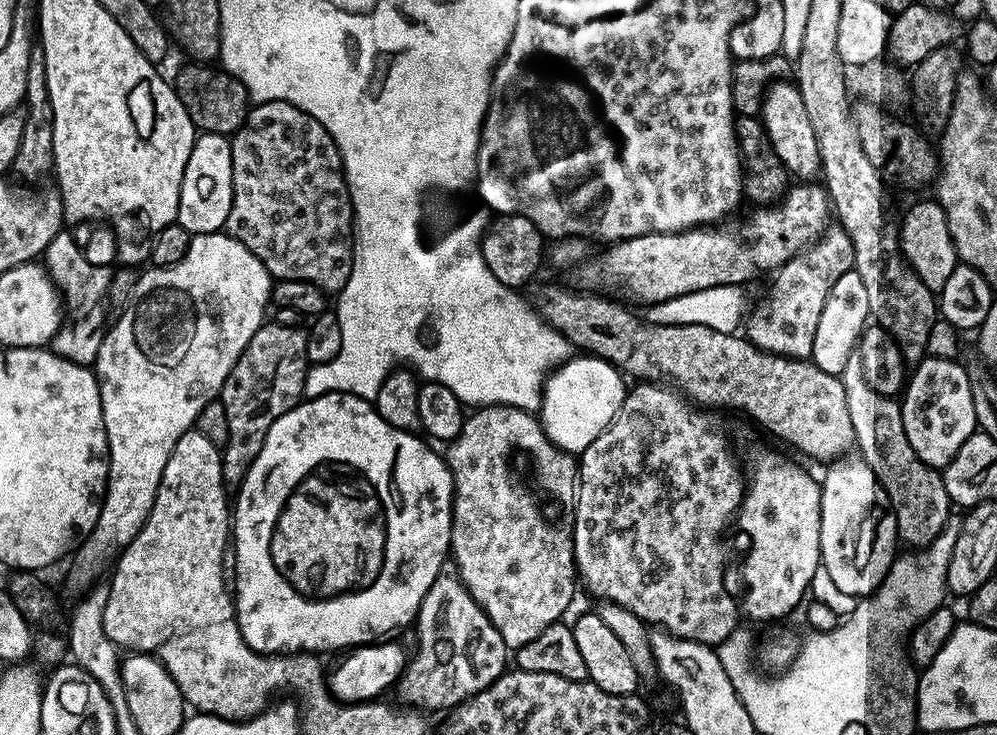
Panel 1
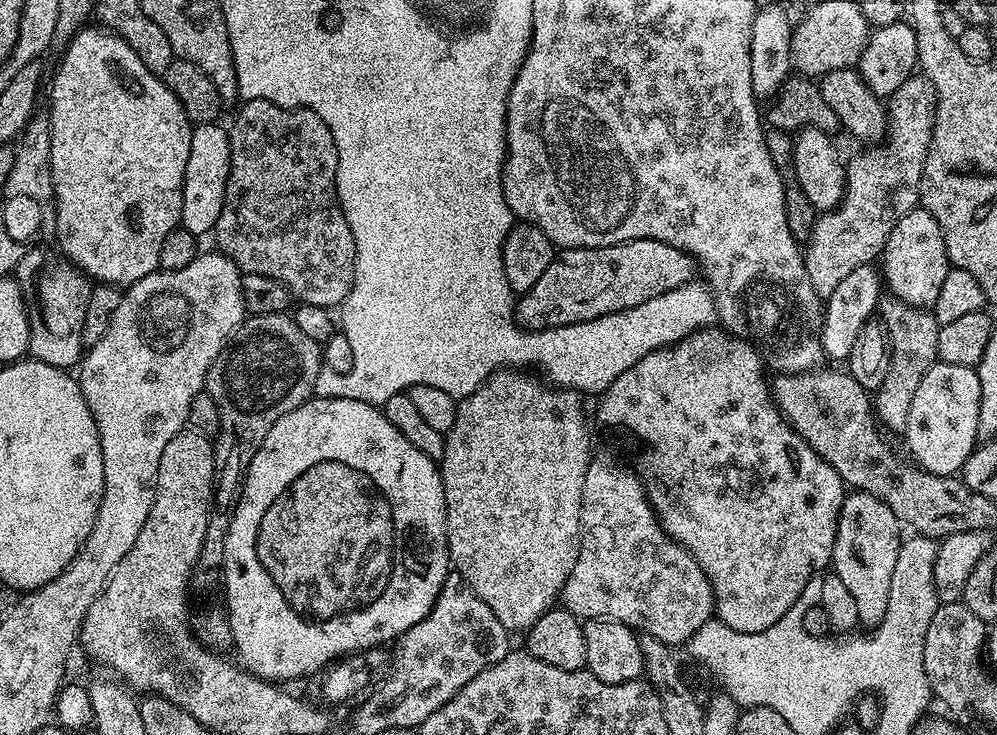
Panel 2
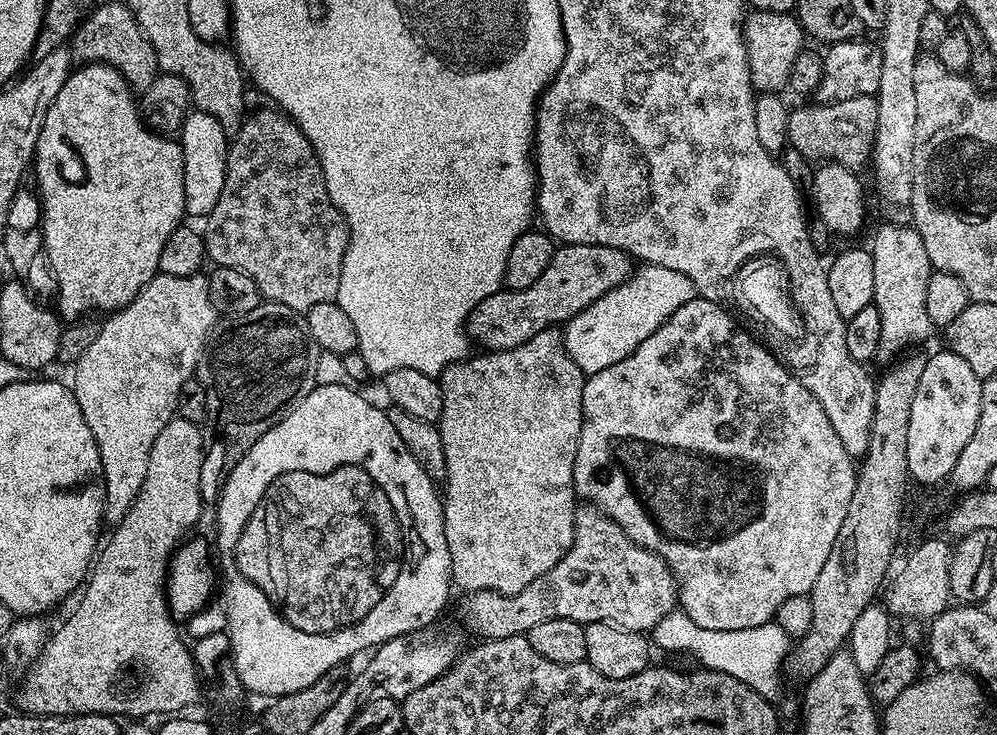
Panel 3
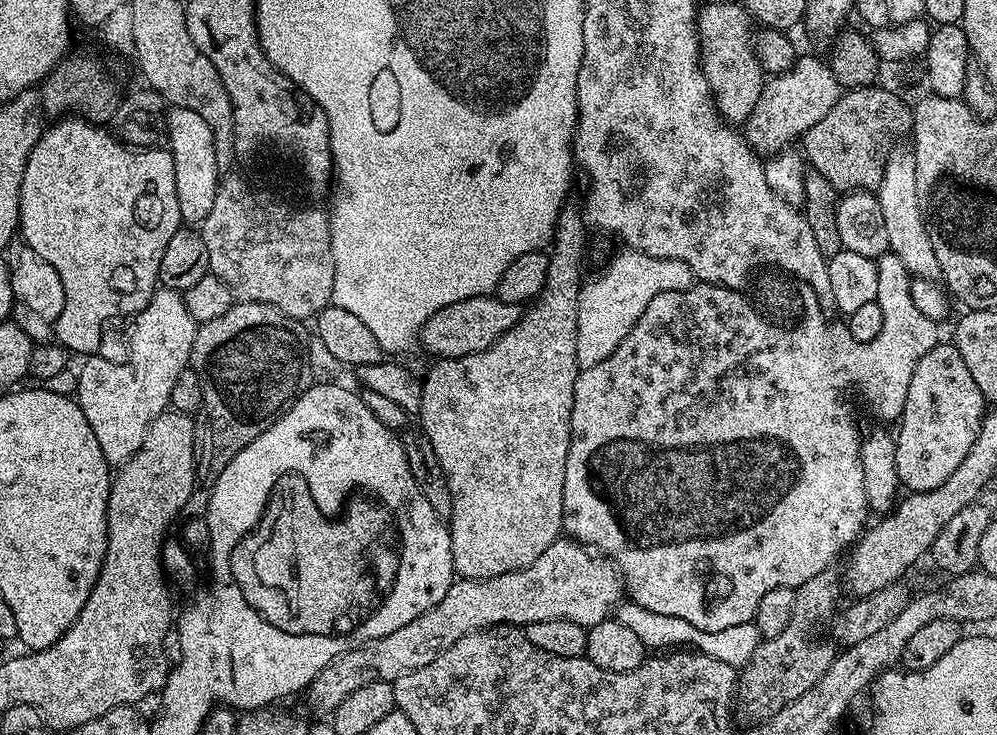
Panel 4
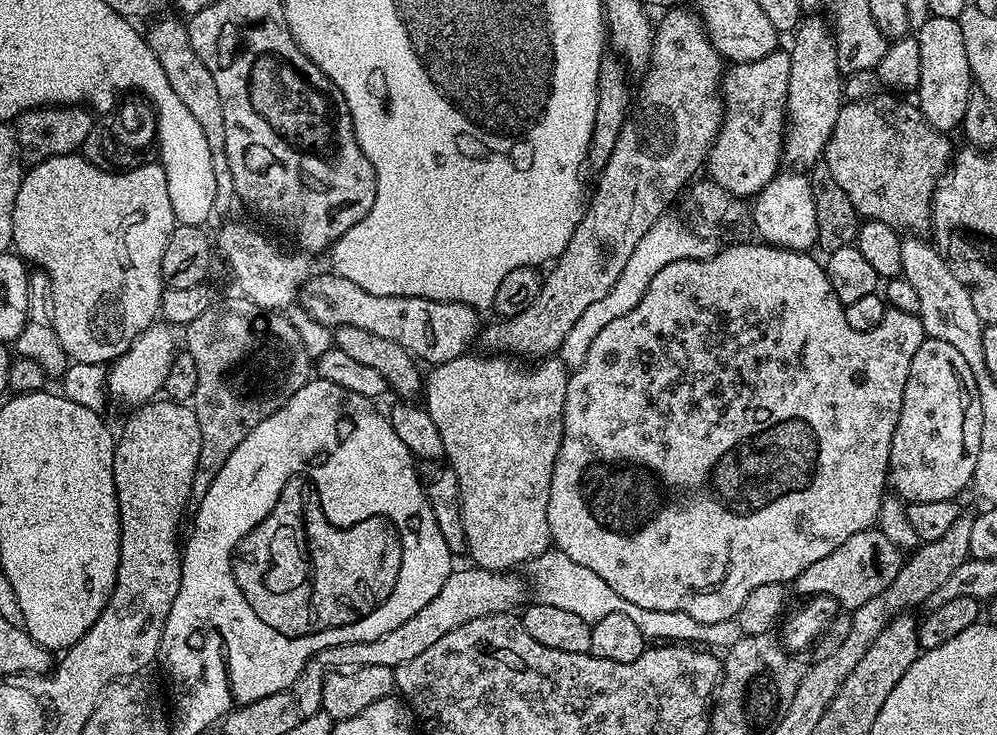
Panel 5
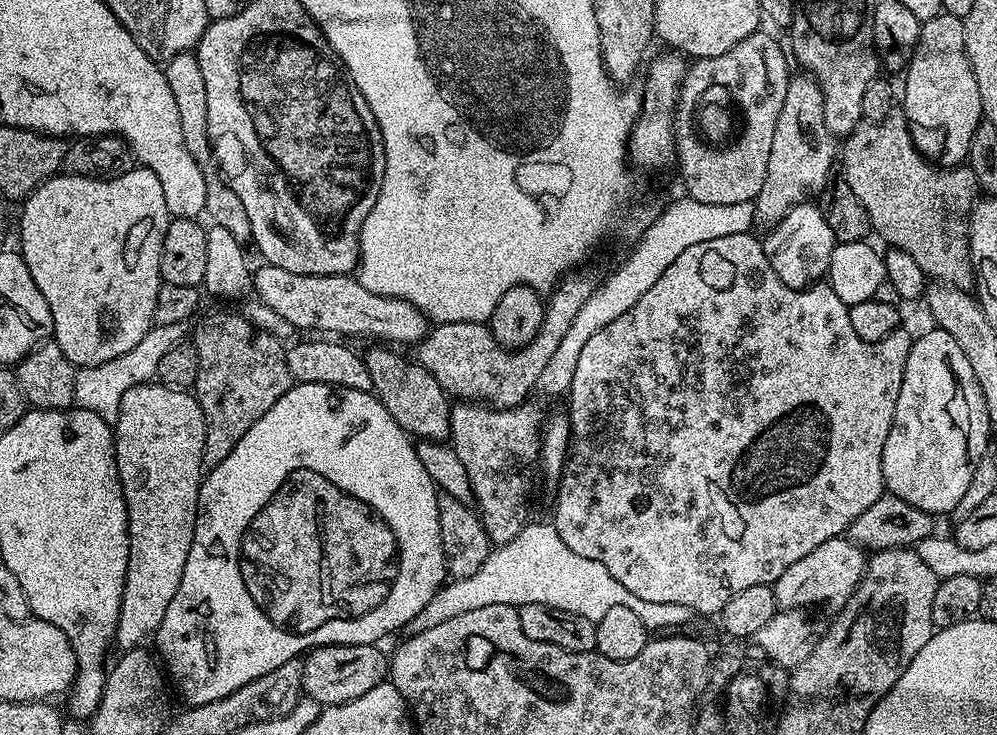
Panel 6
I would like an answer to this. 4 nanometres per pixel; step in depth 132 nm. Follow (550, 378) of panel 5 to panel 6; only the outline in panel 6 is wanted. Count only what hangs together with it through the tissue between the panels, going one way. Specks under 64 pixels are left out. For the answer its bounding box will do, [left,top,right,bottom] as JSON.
[450,402,546,546]

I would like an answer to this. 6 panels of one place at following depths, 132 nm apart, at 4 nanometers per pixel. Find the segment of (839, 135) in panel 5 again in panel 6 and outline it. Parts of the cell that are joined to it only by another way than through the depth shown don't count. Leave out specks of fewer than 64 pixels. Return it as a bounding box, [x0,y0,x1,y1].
[838,114,978,290]

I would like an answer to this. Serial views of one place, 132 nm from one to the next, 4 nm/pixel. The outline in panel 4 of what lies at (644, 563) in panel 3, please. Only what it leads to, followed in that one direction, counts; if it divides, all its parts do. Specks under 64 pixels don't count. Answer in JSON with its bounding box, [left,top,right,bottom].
[308,539,626,714]

